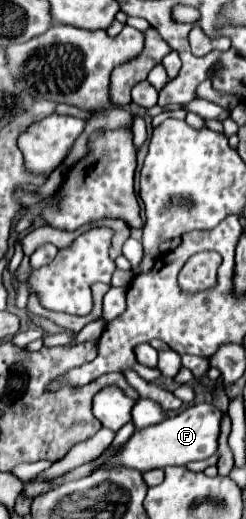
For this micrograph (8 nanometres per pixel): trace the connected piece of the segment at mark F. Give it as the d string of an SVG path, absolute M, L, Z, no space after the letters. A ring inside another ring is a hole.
M195 404L177 416L169 416L159 424L135 430L135 434L107 460L97 464L95 470L113 470L113 468L133 468L139 472L147 472L153 468L165 466L185 466L187 462L205 460L217 450L217 434L219 434L221 410L213 404Z

